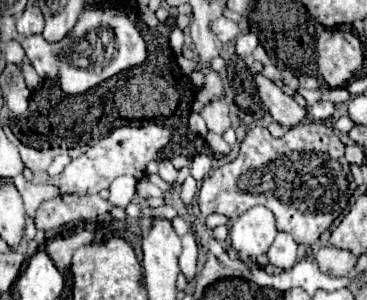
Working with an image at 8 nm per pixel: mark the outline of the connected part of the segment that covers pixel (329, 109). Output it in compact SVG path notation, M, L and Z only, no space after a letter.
M318 100L314 106L312 106L312 110L310 110L310 116L314 118L314 120L326 120L326 118L330 118L334 114L334 104L332 102L326 102L326 100Z

